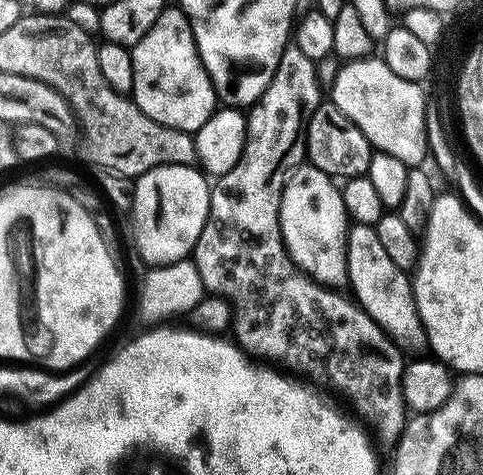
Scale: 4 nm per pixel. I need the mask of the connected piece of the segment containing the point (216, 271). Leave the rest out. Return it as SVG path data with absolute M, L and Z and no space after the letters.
M291 42L286 45L284 54L280 54L280 63L276 66L276 74L272 74L272 82L268 82L268 90L264 90L264 94L260 94L260 98L249 109L246 117L246 141L244 142L244 150L240 154L240 162L236 162L236 166L232 166L232 170L228 170L228 174L217 177L213 181L210 189L210 209L208 210L208 218L204 222L204 230L200 234L200 238L196 242L192 259L200 270L200 276L204 278L206 288L214 294L221 294L223 297L229 298L235 304L232 312L232 332L236 337L237 343L243 349L251 353L258 353L262 358L274 360L283 360L286 364L291 364L294 368L306 368L309 364L322 364L322 368L340 384L344 389L348 390L358 401L361 402L366 413L381 426L386 434L397 438L402 435L402 430L406 426L408 419L408 409L406 407L406 399L402 397L402 370L404 367L404 359L398 353L397 348L390 340L391 337L383 331L382 327L373 320L366 311L358 305L357 300L351 298L345 291L339 290L334 286L327 286L319 280L315 280L313 276L305 272L301 266L293 260L288 250L286 242L282 237L280 230L280 198L284 194L284 186L288 182L288 178L294 173L294 169L307 159L306 154L306 131L308 130L308 122L312 118L312 114L318 109L319 104L324 100L324 87L318 80L318 65L312 58L307 58L304 50L300 46Z

